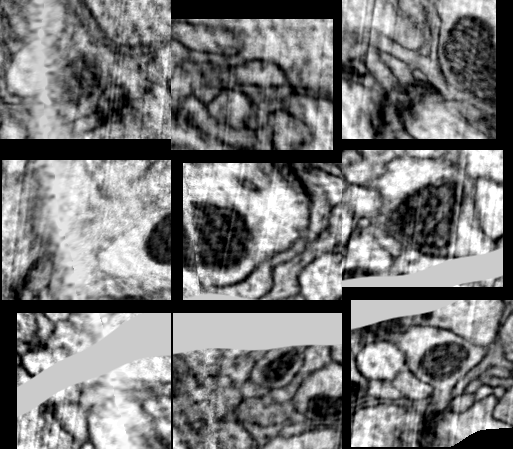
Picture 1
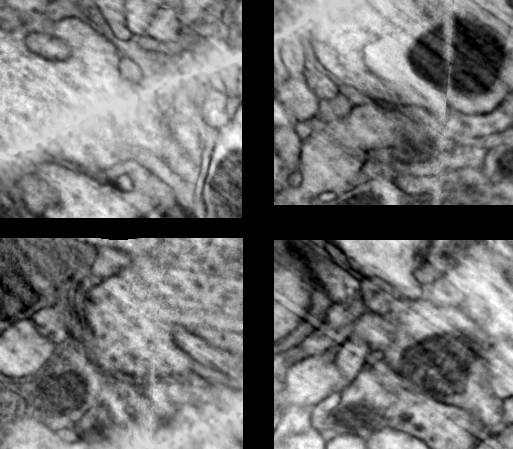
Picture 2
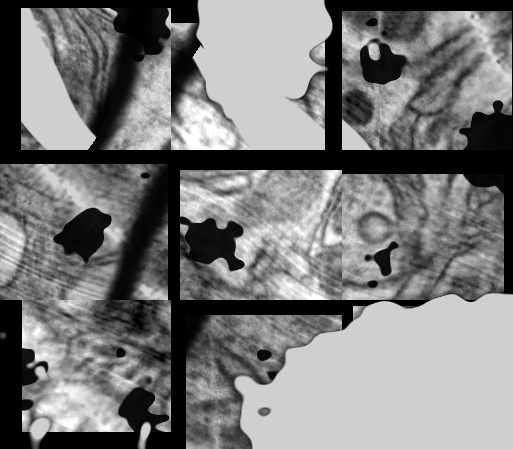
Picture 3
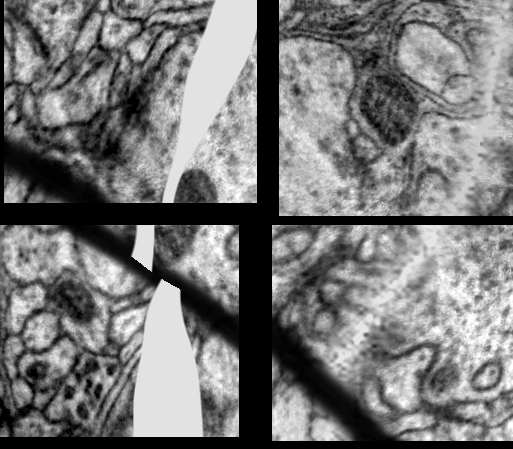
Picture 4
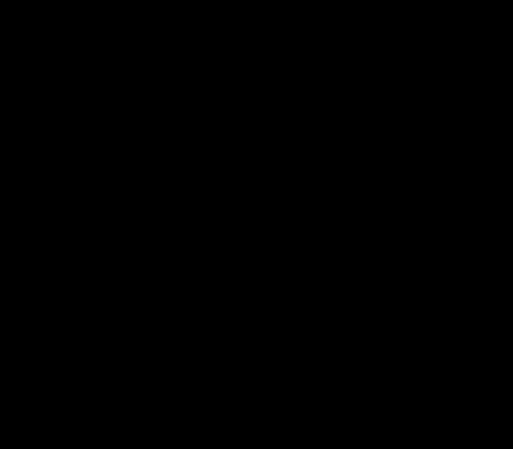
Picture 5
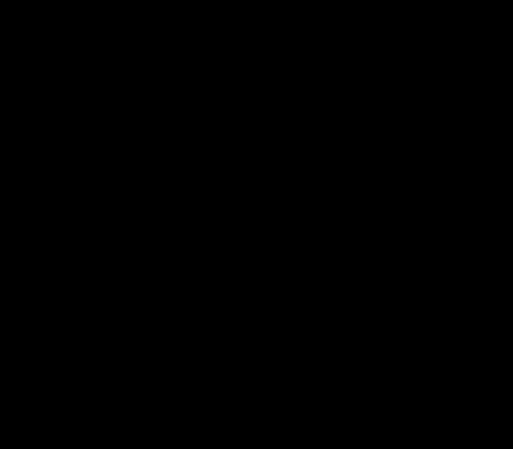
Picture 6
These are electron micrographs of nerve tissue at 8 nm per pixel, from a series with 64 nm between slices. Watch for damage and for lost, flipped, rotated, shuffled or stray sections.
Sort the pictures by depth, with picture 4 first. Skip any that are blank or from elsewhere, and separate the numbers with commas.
4, 3, 2, 1

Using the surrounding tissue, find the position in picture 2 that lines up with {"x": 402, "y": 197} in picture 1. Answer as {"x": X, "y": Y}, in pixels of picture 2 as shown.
{"x": 420, "y": 338}

